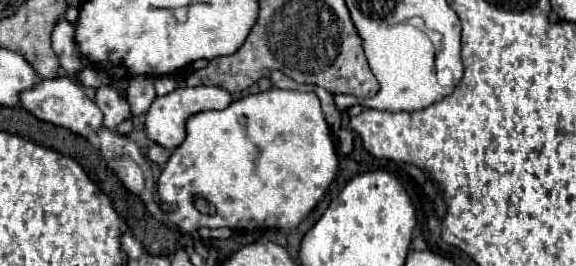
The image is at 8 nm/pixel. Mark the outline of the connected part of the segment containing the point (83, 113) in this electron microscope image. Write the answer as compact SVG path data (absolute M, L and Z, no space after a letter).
M56 77L56 79L40 81L34 89L22 91L22 107L42 121L54 123L58 127L66 127L76 135L90 137L102 129L102 117L104 115L98 109L98 105L82 89L84 87L72 77Z

